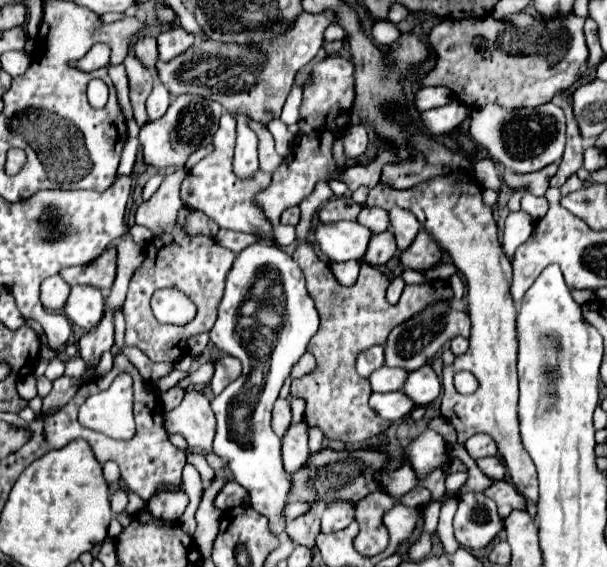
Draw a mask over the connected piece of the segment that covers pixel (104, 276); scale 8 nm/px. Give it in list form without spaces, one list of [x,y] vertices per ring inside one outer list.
[[[107,248],[107,252],[103,252],[91,264],[65,268],[61,272],[61,276],[71,286],[75,286],[75,284],[87,284],[87,286],[95,286],[99,290],[111,288],[111,284],[115,280],[115,266],[117,266],[115,264],[115,254],[117,254],[115,248]]]

